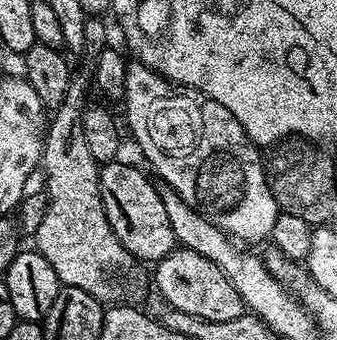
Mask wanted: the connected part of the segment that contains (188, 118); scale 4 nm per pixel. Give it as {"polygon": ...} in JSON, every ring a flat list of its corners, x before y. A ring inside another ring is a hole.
{"polygon":[[133,61,129,63,129,68,127,69,127,89,125,90,123,106,125,106,125,119,129,122,129,131,133,134,134,141,141,146,141,151,145,154,146,161,161,174,159,176,160,182,167,184,171,189,175,189,175,193,179,193,179,197,186,205,198,211,203,217,207,217,207,221,211,221,211,225,215,225,220,231,225,232,226,235,234,240,243,241,241,239,246,239,249,243,257,243,260,239,265,241,270,238,272,226,275,225,279,210,275,197,272,196,272,191,268,187,262,152,256,143,249,140,243,125,230,111,223,109,223,105,219,105,219,101,206,99,200,91,190,91,187,87,178,87,170,83,168,79,165,79,157,71,152,71,150,67,146,67,144,63]]}

